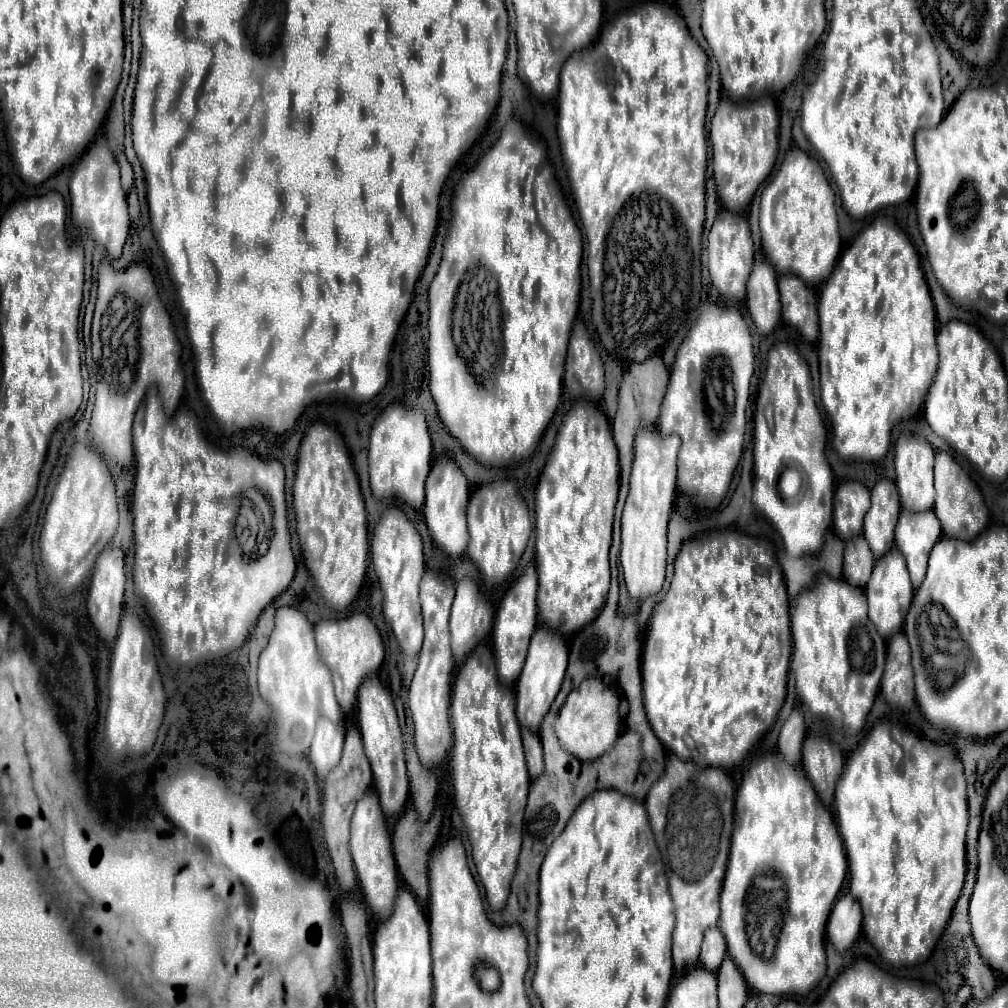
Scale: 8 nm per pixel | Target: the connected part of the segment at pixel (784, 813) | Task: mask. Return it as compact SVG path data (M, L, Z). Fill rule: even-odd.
M770 752L754 760L746 770L742 784L738 788L730 860L728 860L728 870L726 870L726 878L720 894L720 920L722 920L720 930L724 932L728 954L734 958L734 962L742 970L752 990L764 992L764 994L808 994L812 986L816 986L824 978L826 974L824 926L828 922L832 904L846 880L846 870L848 870L848 860L846 860L844 844L838 834L834 816L826 806L820 806L820 798L816 798L816 790L812 790L812 782L808 782L808 776L804 774L802 766L788 766L788 762L780 758L780 752ZM762 872L780 874L786 880L786 896L788 896L784 926L778 936L772 958L762 958L754 954L744 928L744 922L746 922L744 894L748 894L748 888L752 886L754 876Z

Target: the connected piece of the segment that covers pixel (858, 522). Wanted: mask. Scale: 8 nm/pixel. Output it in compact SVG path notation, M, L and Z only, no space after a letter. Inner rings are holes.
M846 480L834 492L834 532L848 540L862 530L864 514L870 506L870 492L862 482Z

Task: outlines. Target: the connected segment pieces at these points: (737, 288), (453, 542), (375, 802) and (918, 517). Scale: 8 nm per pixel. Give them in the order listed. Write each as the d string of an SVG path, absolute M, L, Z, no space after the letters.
M720 208L716 222L712 224L708 236L708 268L712 284L718 288L722 298L742 300L746 296L746 282L754 264L754 242L750 234L750 224L744 214L732 214Z
M440 458L426 480L426 500L424 500L424 518L428 524L428 532L434 544L444 550L450 558L462 556L468 544L468 528L466 528L466 506L470 498L470 484L462 468L454 462L454 458Z
M372 786L366 790L366 794L356 804L356 812L352 816L350 854L356 866L356 876L358 876L366 904L370 906L372 914L378 920L386 918L392 910L392 902L398 892L398 874L396 874L396 862L392 858L392 836L388 828L388 818L382 812L378 794Z
M912 510L900 512L900 522L896 524L896 546L906 558L914 588L922 584L930 550L940 536L940 520L934 510L920 514L912 514Z

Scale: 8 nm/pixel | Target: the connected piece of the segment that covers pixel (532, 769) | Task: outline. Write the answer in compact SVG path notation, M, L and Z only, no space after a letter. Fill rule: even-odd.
M522 728L522 742L524 742L524 752L526 752L526 764L528 764L528 772L534 778L538 778L544 770L544 762L542 762L542 746L540 746L540 738L536 732L532 732L530 728Z

